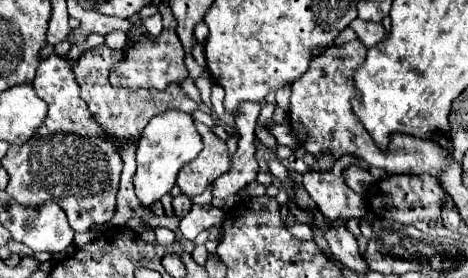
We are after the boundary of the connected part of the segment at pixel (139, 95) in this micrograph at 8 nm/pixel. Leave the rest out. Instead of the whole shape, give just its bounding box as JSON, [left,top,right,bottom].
[74,44,198,152]

